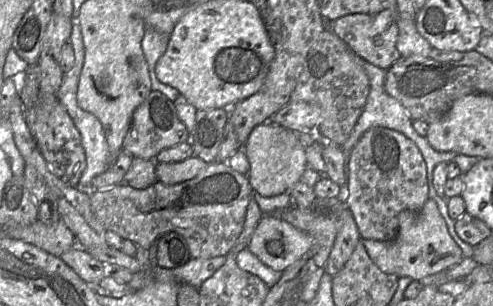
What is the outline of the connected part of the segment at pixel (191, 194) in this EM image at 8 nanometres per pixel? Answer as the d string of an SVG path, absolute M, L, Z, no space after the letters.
M212 162L194 178L182 183L166 185L157 181L144 189L121 185L106 186L91 191L90 202L92 211L105 231L112 231L138 247L149 250L157 238L169 232L176 232L185 238L191 258L210 259L226 256L235 245L243 230L253 194L247 175L234 171L227 163Z

